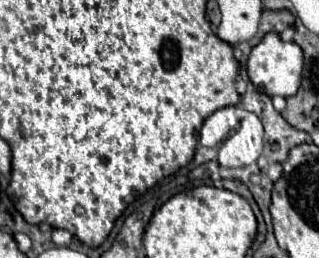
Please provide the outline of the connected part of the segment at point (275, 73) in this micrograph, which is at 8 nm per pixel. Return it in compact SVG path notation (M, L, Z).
M267 34L249 54L247 74L253 86L267 96L293 96L301 86L301 70L303 70L303 50L295 42L283 42L279 34Z

